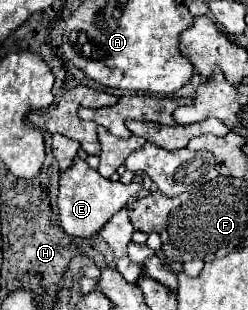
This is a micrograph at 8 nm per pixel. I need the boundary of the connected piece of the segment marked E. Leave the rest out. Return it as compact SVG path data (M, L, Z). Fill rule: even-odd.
M77 156L73 164L65 172L61 172L61 180L59 180L57 206L59 206L61 228L71 236L91 238L111 220L113 214L125 208L131 198L137 198L141 188L143 186L137 182L123 184L123 182L113 182L109 178L103 178L99 176L97 170L93 170L85 160Z

